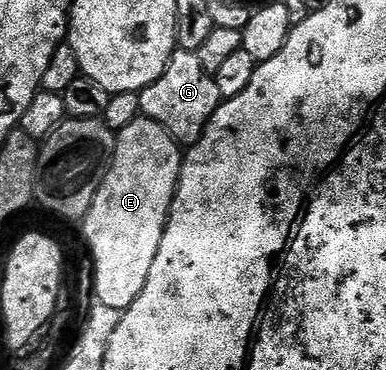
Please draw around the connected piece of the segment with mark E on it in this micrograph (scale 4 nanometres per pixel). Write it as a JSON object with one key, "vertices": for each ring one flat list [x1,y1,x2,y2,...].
{"vertices":[[139,118,133,120,128,126,124,126,122,132,117,133,114,142,114,161,110,163,108,170,108,182,106,188,100,189,98,196,98,204,92,205,90,211,89,226,90,226,90,245,92,250,98,252,98,292,100,298,97,303,104,306,112,306,117,312,125,312,127,308,132,306,132,302,136,302,136,298,140,298,140,294,144,290,144,286,148,282,148,274,152,270,152,262,156,262,156,250,160,250,160,242,162,235,166,229,166,219,170,216,170,207,174,201,174,191,178,188,178,179,182,173,183,153,180,151,180,145,166,129,161,128,155,120]]}

